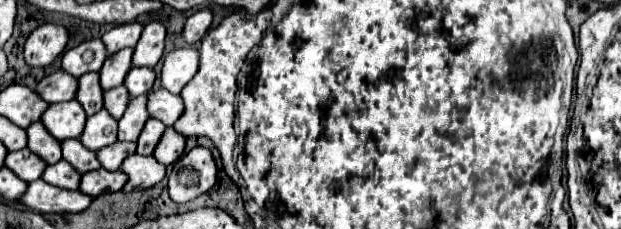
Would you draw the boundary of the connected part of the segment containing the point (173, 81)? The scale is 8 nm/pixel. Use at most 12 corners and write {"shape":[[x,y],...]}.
{"shape":[[193,46],[165,56],[161,84],[171,94],[199,70]]}

